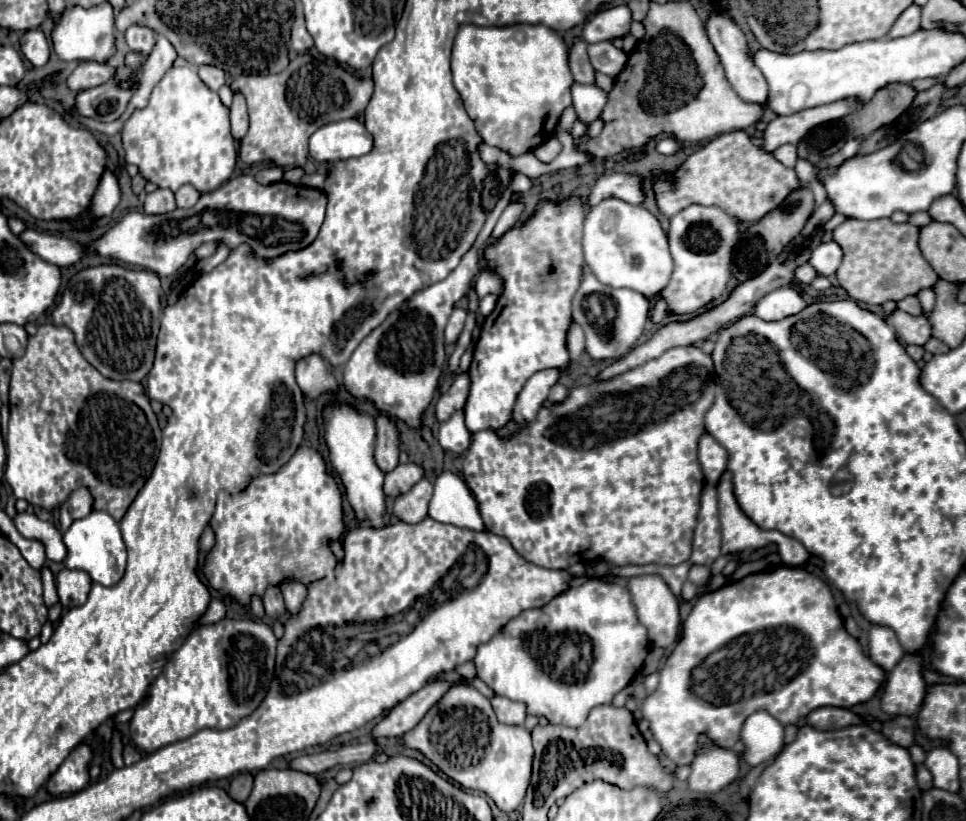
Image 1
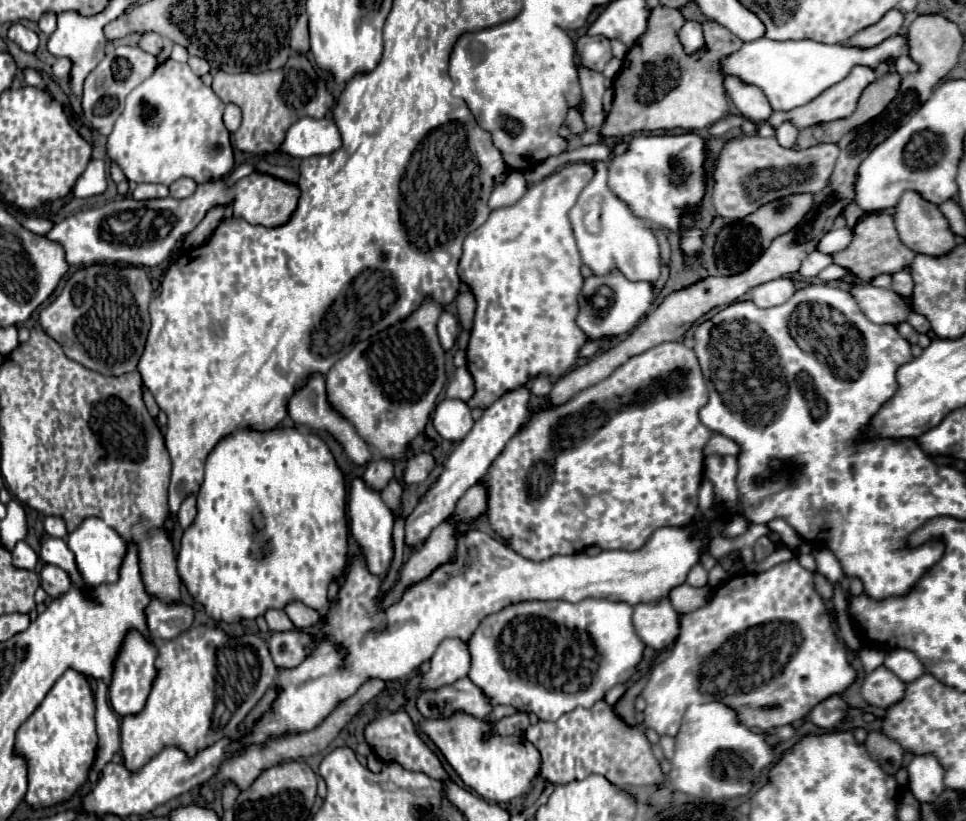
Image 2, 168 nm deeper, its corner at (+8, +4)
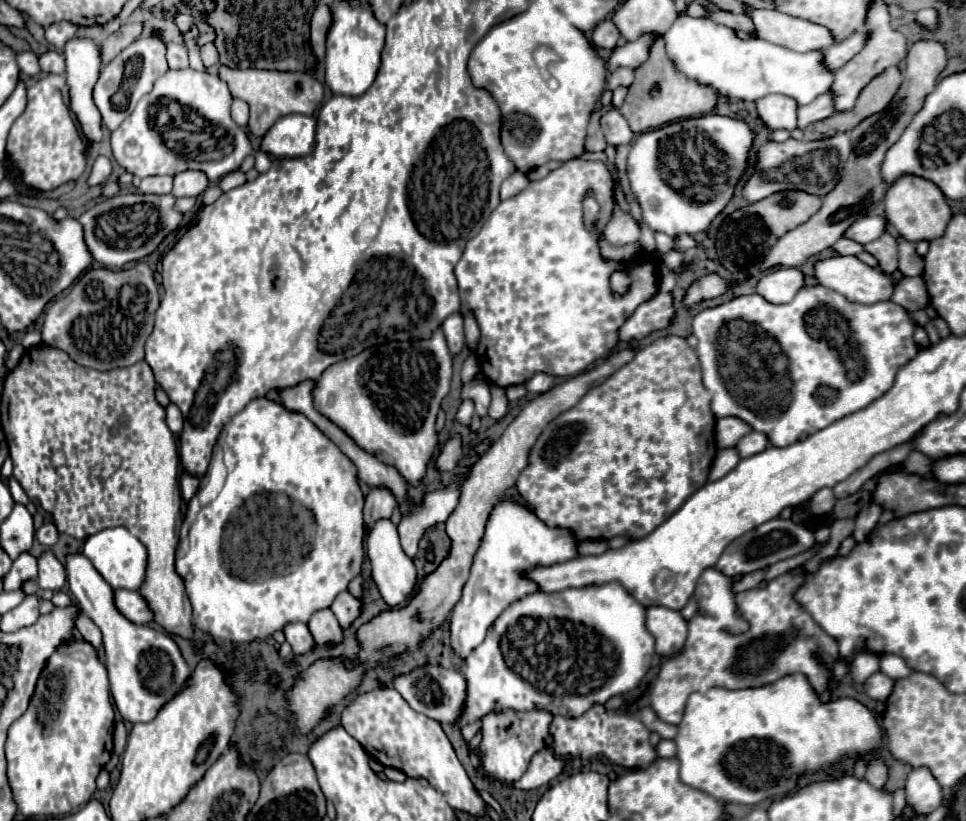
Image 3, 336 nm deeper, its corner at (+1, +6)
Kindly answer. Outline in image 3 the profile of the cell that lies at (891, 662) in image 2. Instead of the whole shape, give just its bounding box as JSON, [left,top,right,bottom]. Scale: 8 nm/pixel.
[880,655,912,679]

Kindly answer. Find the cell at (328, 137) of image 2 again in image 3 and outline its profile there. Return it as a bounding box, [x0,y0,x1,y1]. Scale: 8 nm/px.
[260,115,316,157]

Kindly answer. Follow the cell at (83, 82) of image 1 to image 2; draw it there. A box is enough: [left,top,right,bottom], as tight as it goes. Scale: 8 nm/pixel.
[53,59,73,79]

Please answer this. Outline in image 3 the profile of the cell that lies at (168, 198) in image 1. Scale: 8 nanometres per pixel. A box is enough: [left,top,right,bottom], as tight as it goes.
[138,175,172,195]

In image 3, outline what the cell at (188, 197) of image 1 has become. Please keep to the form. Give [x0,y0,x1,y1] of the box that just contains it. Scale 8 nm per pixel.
[172,171,210,197]

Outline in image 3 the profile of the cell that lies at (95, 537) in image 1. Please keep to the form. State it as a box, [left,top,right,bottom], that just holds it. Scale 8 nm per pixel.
[84,527,148,591]

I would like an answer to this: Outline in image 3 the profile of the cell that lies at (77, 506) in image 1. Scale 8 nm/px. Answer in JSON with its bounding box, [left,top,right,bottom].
[34,523,58,547]

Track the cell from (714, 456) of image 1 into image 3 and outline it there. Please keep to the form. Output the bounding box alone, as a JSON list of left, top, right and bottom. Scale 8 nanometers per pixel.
[738,431,770,457]

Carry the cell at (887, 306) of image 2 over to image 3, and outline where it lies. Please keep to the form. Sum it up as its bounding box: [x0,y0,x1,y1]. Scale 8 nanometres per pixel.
[814,255,894,305]

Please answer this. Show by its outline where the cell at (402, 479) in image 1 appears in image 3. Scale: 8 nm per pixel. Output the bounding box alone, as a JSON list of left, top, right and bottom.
[436,435,462,471]

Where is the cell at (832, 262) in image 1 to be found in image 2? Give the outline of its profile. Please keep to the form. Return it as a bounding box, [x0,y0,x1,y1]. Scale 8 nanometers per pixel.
[817,227,851,255]

